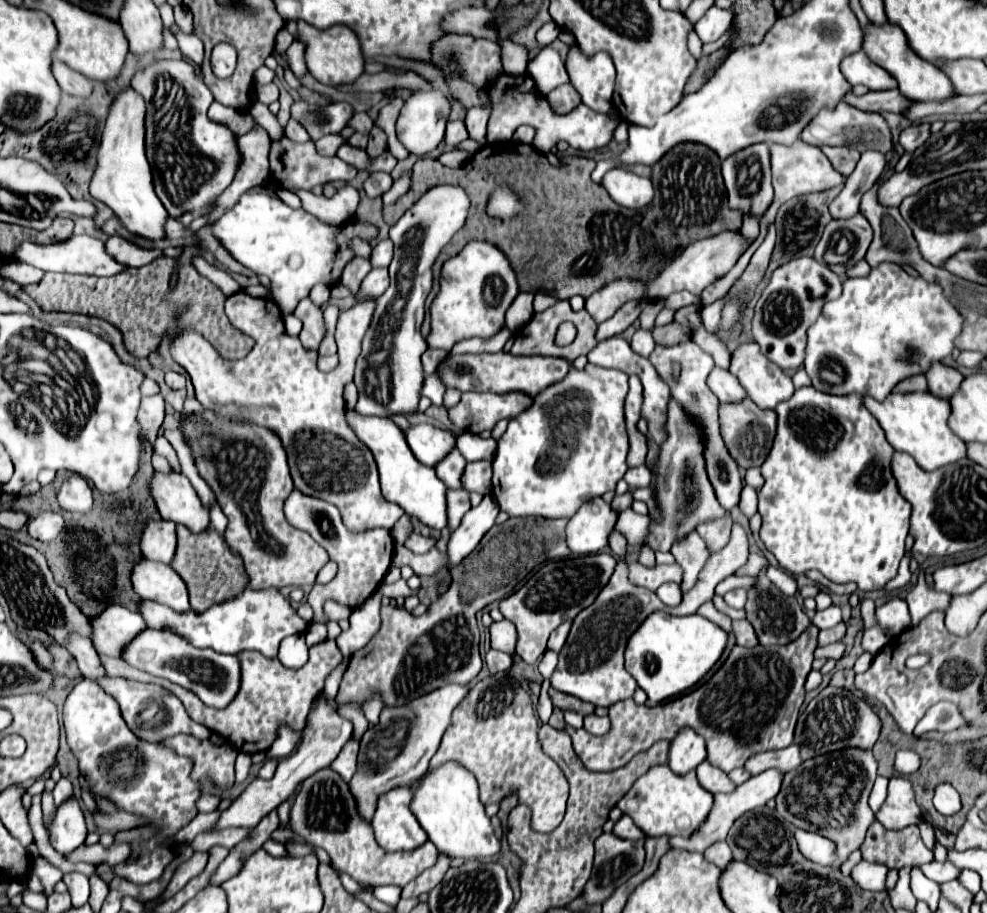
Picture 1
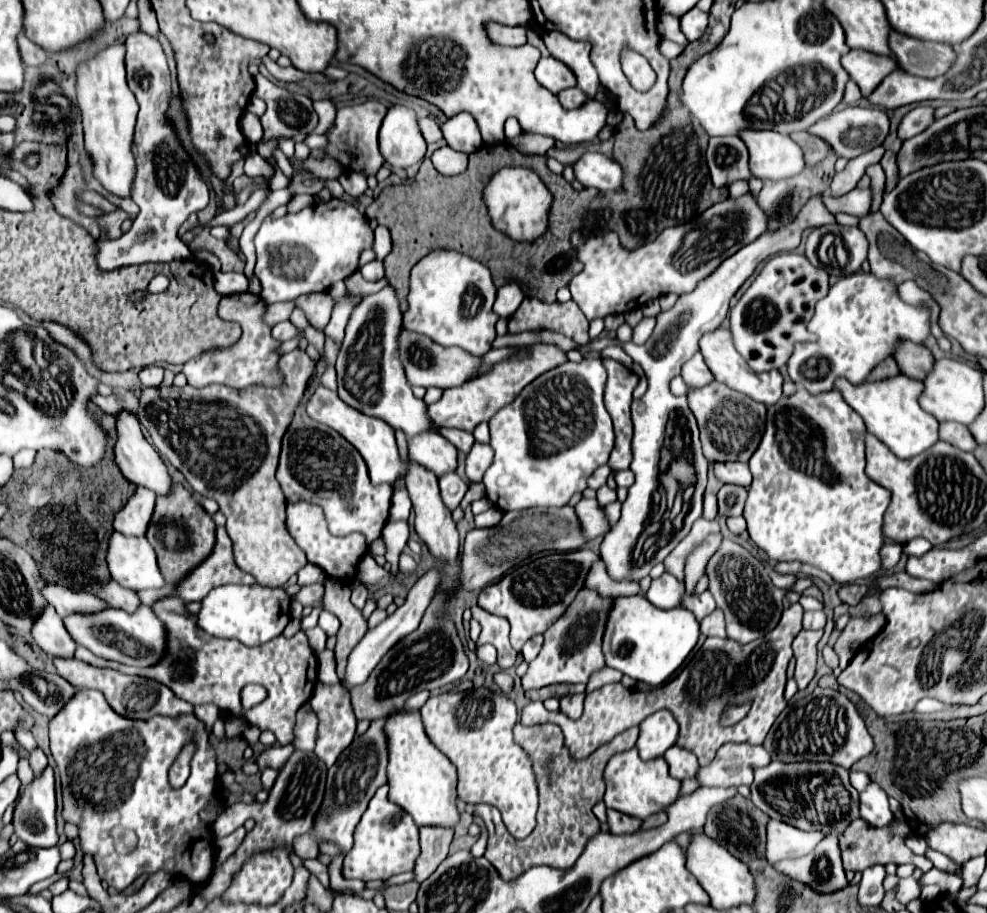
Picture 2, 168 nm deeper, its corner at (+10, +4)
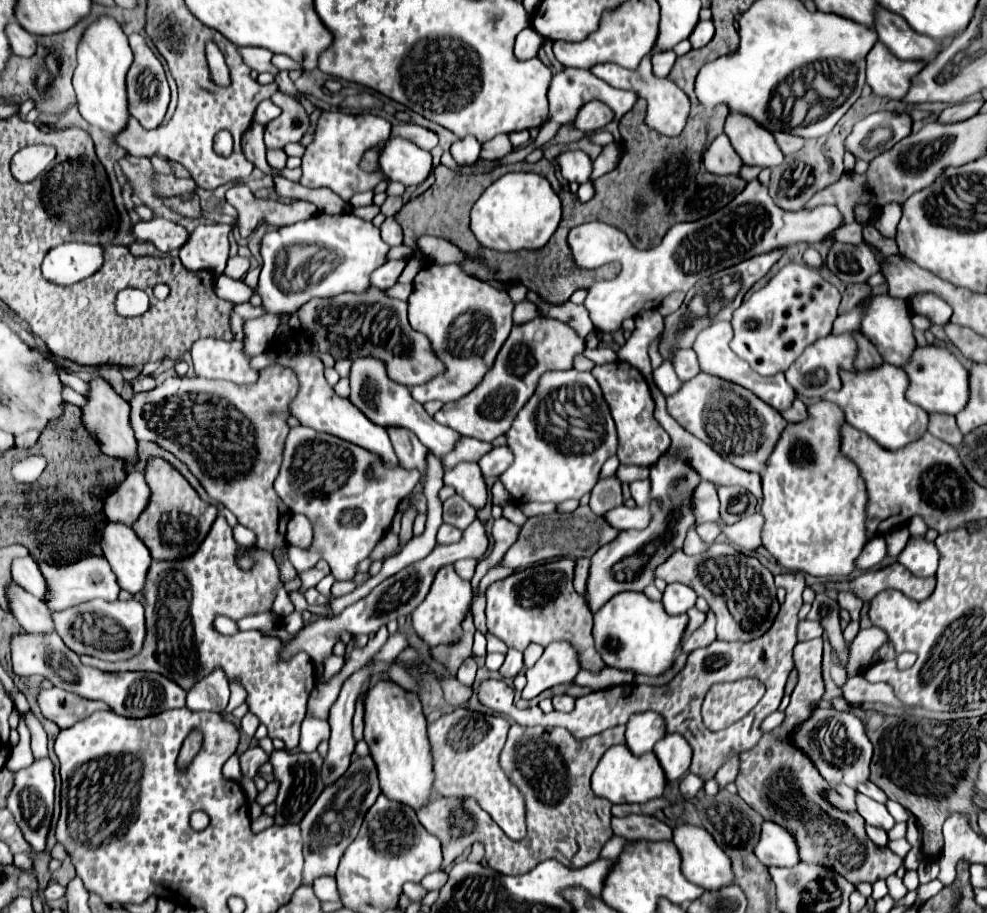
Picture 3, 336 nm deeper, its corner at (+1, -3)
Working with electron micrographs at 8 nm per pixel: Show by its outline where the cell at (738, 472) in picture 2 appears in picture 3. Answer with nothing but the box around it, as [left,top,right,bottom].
[650,384,763,512]

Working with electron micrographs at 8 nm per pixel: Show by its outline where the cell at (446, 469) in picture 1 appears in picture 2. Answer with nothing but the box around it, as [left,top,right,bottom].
[440,473,468,511]

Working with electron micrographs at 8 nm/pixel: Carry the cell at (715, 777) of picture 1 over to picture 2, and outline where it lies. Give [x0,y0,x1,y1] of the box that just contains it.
[664,745,698,779]

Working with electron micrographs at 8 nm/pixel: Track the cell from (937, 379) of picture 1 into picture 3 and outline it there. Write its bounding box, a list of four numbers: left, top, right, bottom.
[861,294,917,368]

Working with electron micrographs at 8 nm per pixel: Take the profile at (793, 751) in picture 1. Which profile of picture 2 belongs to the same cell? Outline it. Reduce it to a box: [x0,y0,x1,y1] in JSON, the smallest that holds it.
[696,743,770,787]

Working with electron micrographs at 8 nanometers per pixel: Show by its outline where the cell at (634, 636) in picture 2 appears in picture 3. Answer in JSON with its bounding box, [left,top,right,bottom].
[595,592,687,678]

